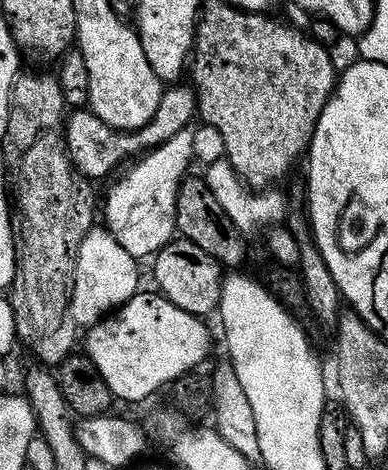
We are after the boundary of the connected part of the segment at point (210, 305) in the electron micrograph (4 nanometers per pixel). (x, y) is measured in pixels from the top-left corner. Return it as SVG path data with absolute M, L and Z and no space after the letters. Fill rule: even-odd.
M174 239L157 250L152 261L153 281L157 284L154 286L162 297L175 303L175 307L202 319L208 318L208 313L218 312L223 269L214 257L203 251L203 247L195 247L195 243L184 239Z

